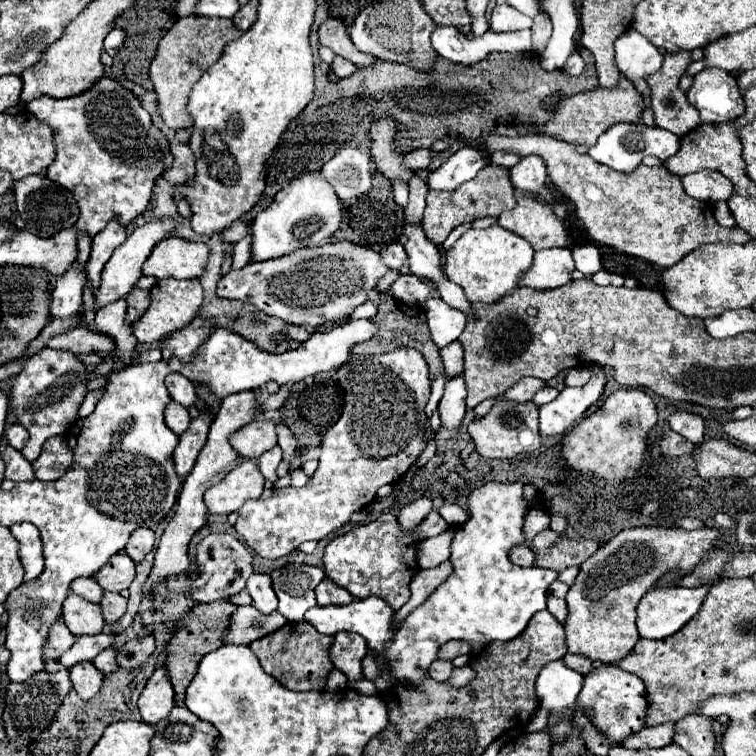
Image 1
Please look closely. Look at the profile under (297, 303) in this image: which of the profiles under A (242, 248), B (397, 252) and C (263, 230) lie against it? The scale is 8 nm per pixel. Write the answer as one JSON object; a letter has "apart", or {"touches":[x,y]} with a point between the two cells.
{"A":{"touches":[242,267]},"B":{"touches":[384,262]},"C":{"touches":[289,253]}}

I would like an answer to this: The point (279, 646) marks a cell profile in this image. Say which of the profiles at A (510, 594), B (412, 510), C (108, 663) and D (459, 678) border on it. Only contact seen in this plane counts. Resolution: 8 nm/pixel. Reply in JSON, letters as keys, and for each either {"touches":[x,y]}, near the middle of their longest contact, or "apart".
{"A":{"touches":[312,626]},"B":"apart","C":"apart","D":"apart"}

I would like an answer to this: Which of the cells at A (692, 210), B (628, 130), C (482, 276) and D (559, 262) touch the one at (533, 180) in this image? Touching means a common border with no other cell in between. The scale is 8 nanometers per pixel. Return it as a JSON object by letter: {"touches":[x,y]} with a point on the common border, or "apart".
{"A":{"touches":[544,162]},"B":"apart","C":"apart","D":"apart"}

